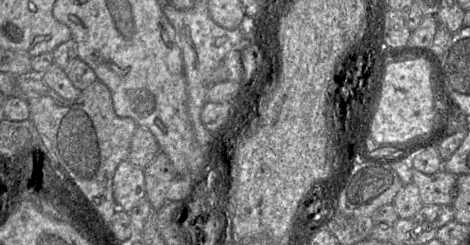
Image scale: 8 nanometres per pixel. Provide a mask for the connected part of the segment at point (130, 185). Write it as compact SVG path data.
M122 161L113 177L113 195L118 208L129 213L146 197L144 169Z

